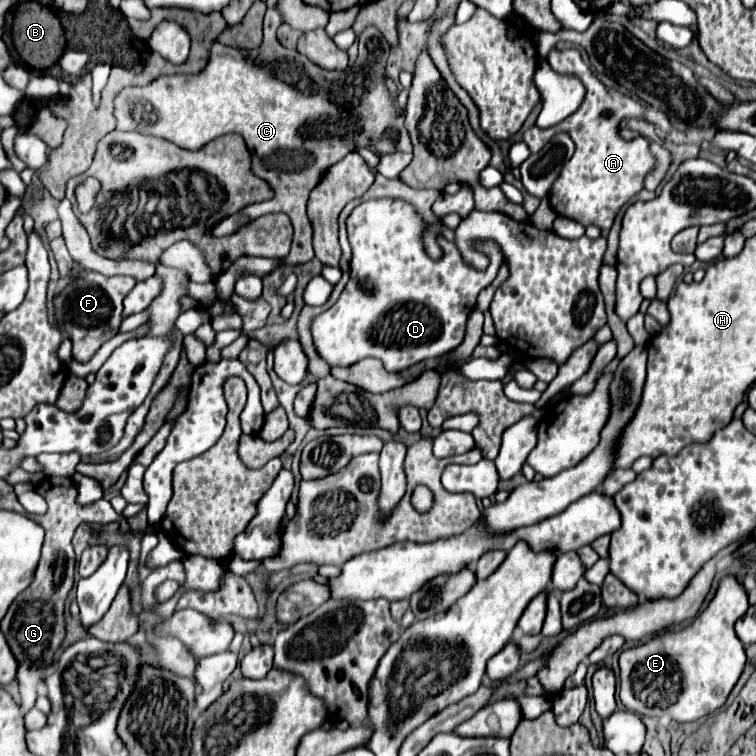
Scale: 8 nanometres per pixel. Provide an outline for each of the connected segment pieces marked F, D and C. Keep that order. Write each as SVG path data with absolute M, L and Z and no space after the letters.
M86 270L78 280L68 284L60 294L54 298L56 306L56 322L64 328L72 340L72 356L76 360L90 360L98 348L114 338L120 330L124 320L122 316L122 300L134 288L136 280L132 276L112 276L106 278L98 272Z
M376 198L362 202L352 210L346 224L352 246L350 280L338 302L312 322L314 346L324 356L324 360L332 366L350 366L366 356L372 356L380 358L388 372L400 372L416 362L440 358L458 348L464 340L466 320L476 306L476 296L496 278L498 268L502 266L502 254L496 252L486 270L476 270L462 260L454 242L438 236L442 258L432 260L426 254L422 240L426 232L426 220L412 204L400 198Z
M366 28L360 34L358 60L352 68L344 72L330 72L312 64L304 54L284 48L278 42L278 38L270 34L264 34L264 42L256 50L236 50L224 44L214 44L210 50L210 62L204 68L204 72L198 76L162 76L148 86L124 88L116 98L116 118L118 118L116 128L166 138L168 142L184 150L200 150L204 148L204 144L224 134L240 134L246 140L248 150L252 152L254 174L270 182L270 186L274 188L274 198L268 202L252 204L224 218L212 230L212 234L226 236L236 232L242 224L260 218L262 214L284 212L292 218L296 236L290 254L282 260L282 266L302 266L314 258L312 226L306 218L306 202L312 188L316 188L316 184L322 180L322 172L328 170L332 164L340 162L348 152L354 152L356 148L368 148L380 156L414 150L408 130L404 128L404 110L406 110L408 92L400 90L394 96L386 86L388 56L390 56L390 44L376 28Z

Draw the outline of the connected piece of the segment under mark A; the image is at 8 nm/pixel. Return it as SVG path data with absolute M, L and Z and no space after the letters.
M552 50L548 56L548 62L554 72L558 74L576 74L578 80L586 88L586 96L580 104L580 108L570 114L564 122L560 122L554 128L540 130L532 126L524 134L524 142L530 146L532 152L540 152L548 140L552 140L556 134L566 132L574 144L576 152L574 156L564 164L560 172L560 180L554 182L550 190L550 204L558 216L578 220L584 228L598 226L600 230L610 230L614 224L614 218L618 216L620 208L632 200L638 192L644 190L644 178L654 170L656 158L650 154L650 142L642 136L632 140L620 138L618 124L624 118L632 116L646 116L646 118L658 118L660 112L640 104L638 100L620 94L618 90L608 90L594 74L592 70L582 62L580 52L570 50Z

